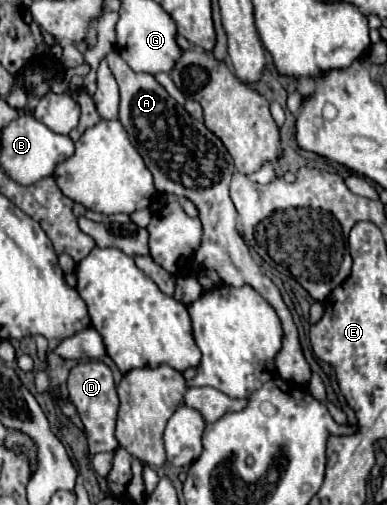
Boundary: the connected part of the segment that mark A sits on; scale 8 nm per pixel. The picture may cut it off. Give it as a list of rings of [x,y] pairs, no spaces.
[[[115,50],[106,54],[106,62],[120,86],[120,116],[118,120],[124,124],[124,128],[128,130],[128,136],[132,140],[132,144],[136,146],[136,150],[140,152],[140,156],[146,162],[146,168],[152,172],[154,176],[154,186],[158,192],[162,194],[174,194],[174,196],[184,196],[190,202],[194,202],[194,206],[198,208],[198,218],[202,222],[204,234],[202,234],[202,244],[194,254],[194,268],[202,270],[202,268],[214,268],[222,280],[226,280],[228,286],[252,286],[254,290],[258,290],[258,294],[262,294],[262,298],[266,298],[266,302],[270,302],[270,306],[274,306],[280,322],[282,322],[282,330],[284,330],[284,338],[282,338],[282,350],[276,354],[276,370],[280,374],[282,380],[286,382],[294,382],[294,384],[306,384],[310,380],[310,366],[304,360],[300,342],[298,342],[298,330],[292,324],[292,314],[286,308],[280,290],[274,286],[274,282],[270,278],[266,278],[260,270],[260,266],[254,262],[254,258],[250,256],[248,246],[244,244],[242,236],[236,230],[236,210],[234,204],[228,196],[228,184],[230,184],[230,176],[234,174],[234,162],[232,156],[228,154],[228,150],[224,148],[224,144],[220,142],[218,136],[214,136],[202,120],[194,120],[180,104],[176,104],[174,98],[168,96],[168,92],[154,80],[152,74],[138,74],[134,70],[130,70],[130,66],[126,66],[126,62],[122,60],[120,53]]]

